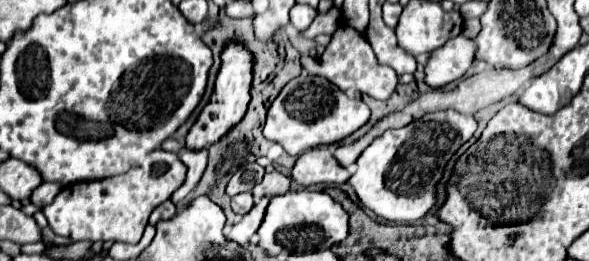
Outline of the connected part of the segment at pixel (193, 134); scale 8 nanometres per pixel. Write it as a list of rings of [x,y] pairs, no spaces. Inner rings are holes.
[[[228,41],[222,49],[222,65],[216,75],[214,91],[210,95],[208,105],[198,115],[196,123],[192,125],[190,133],[186,135],[186,147],[188,149],[206,149],[212,143],[220,141],[246,113],[246,107],[250,103],[250,83],[252,83],[252,67],[254,67],[254,55],[248,51],[240,41]]]

